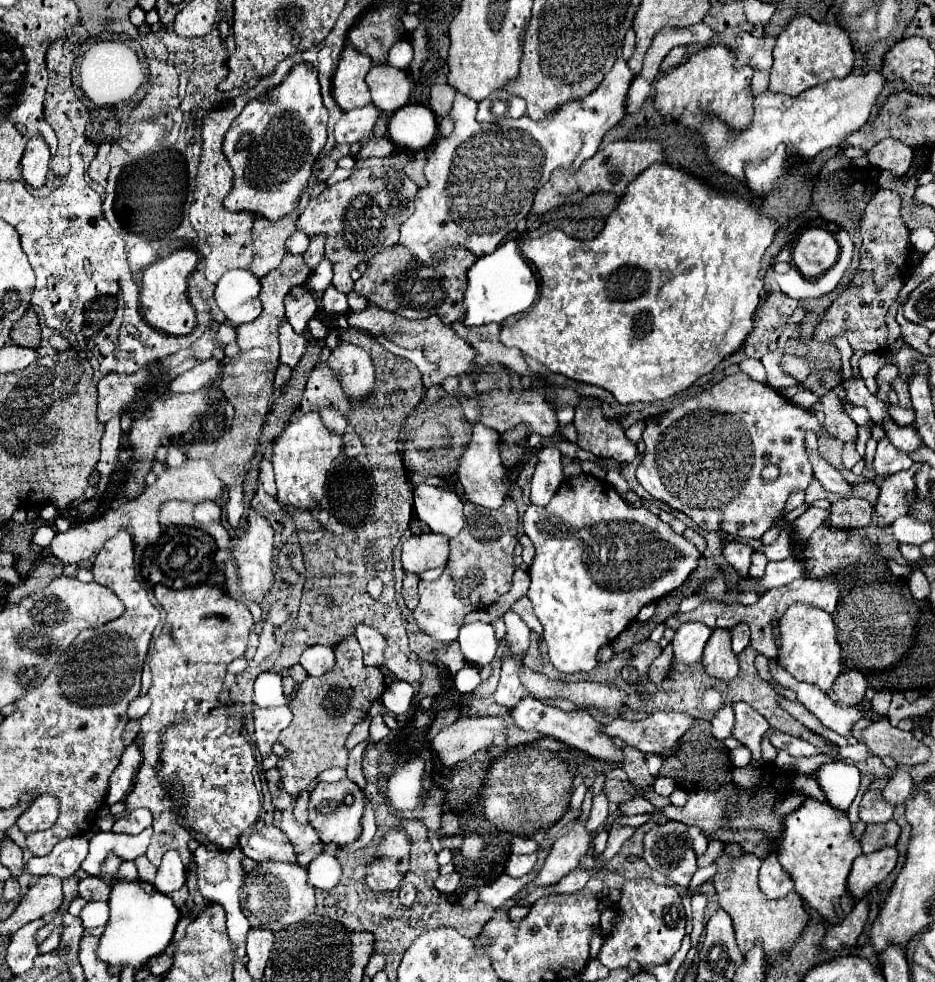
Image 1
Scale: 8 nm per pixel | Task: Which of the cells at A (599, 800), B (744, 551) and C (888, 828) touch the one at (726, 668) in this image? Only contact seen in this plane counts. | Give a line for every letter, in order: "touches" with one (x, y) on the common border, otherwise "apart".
A: apart
B: apart
C: apart

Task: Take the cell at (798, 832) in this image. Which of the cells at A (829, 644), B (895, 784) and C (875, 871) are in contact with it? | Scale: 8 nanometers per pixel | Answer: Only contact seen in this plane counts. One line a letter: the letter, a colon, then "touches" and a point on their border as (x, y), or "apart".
A: apart
B: apart
C: touches (849, 875)

